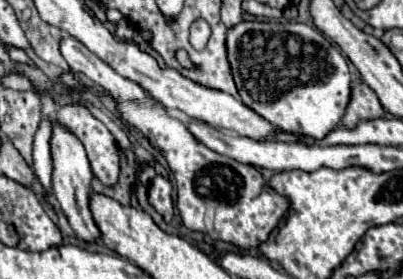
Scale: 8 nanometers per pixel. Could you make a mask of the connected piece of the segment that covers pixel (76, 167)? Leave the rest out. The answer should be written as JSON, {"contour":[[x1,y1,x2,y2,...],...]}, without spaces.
{"contour":[[57,121,53,123,51,153,53,153,53,191,55,191,55,197,59,201,59,209,67,217,75,237,85,241,85,243,93,243,101,237,101,231,99,231,99,227,93,219,93,213,89,209,93,173,91,173,91,167,89,167,89,161,87,161,87,155,85,155,81,141,73,133,65,131,65,127,61,127]]}

